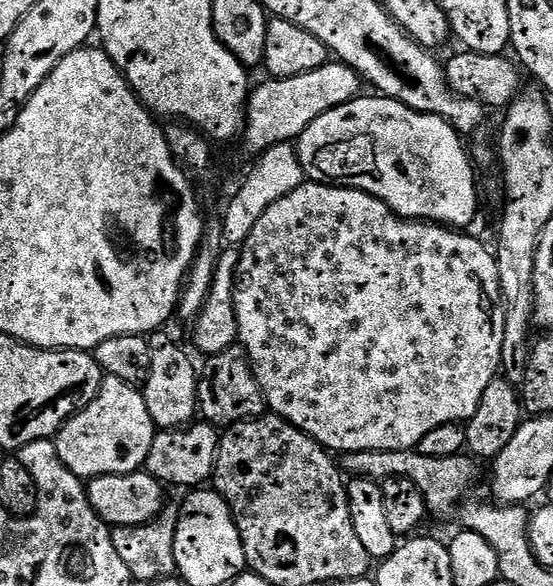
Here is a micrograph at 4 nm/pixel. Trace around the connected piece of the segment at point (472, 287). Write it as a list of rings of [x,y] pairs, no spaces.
[[[306,183],[300,185],[295,191],[291,191],[291,195],[283,195],[283,199],[279,199],[279,203],[271,203],[271,207],[267,207],[267,211],[263,211],[259,223],[255,223],[255,227],[251,227],[251,235],[245,244],[240,246],[241,258],[239,259],[237,282],[235,283],[237,339],[249,357],[249,365],[253,368],[255,379],[263,391],[266,406],[276,416],[289,421],[295,427],[299,427],[299,431],[315,438],[326,449],[337,455],[358,453],[359,451],[403,451],[404,449],[413,451],[423,439],[423,435],[435,431],[435,427],[469,422],[479,407],[479,399],[483,399],[483,391],[487,391],[487,383],[491,383],[502,372],[501,356],[503,355],[503,323],[505,322],[505,300],[501,297],[501,288],[499,287],[497,258],[490,250],[489,253],[485,250],[483,242],[476,241],[475,238],[468,237],[469,235],[468,232],[454,231],[444,225],[435,225],[428,221],[411,221],[400,217],[399,214],[389,210],[378,197],[372,197],[370,193],[364,193],[358,189],[342,189],[339,185]]]

